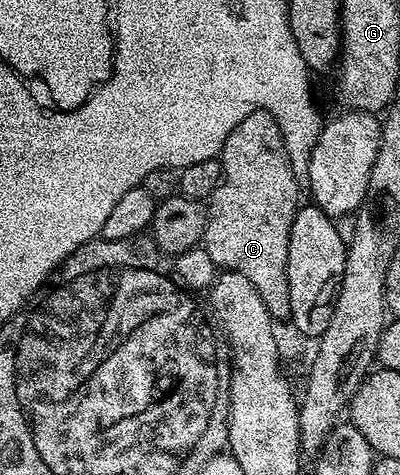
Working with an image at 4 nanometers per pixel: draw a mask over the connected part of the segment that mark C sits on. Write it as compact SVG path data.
M264 110L245 116L245 120L241 120L241 124L233 128L233 132L229 132L223 145L221 161L223 178L209 199L207 227L203 233L201 246L209 252L213 264L220 271L241 272L241 276L247 277L252 282L253 288L257 288L257 296L261 296L265 308L269 308L272 319L290 319L291 305L289 304L289 276L287 275L289 228L293 228L295 213L299 211L301 205L300 179L289 160L285 140L273 116Z

